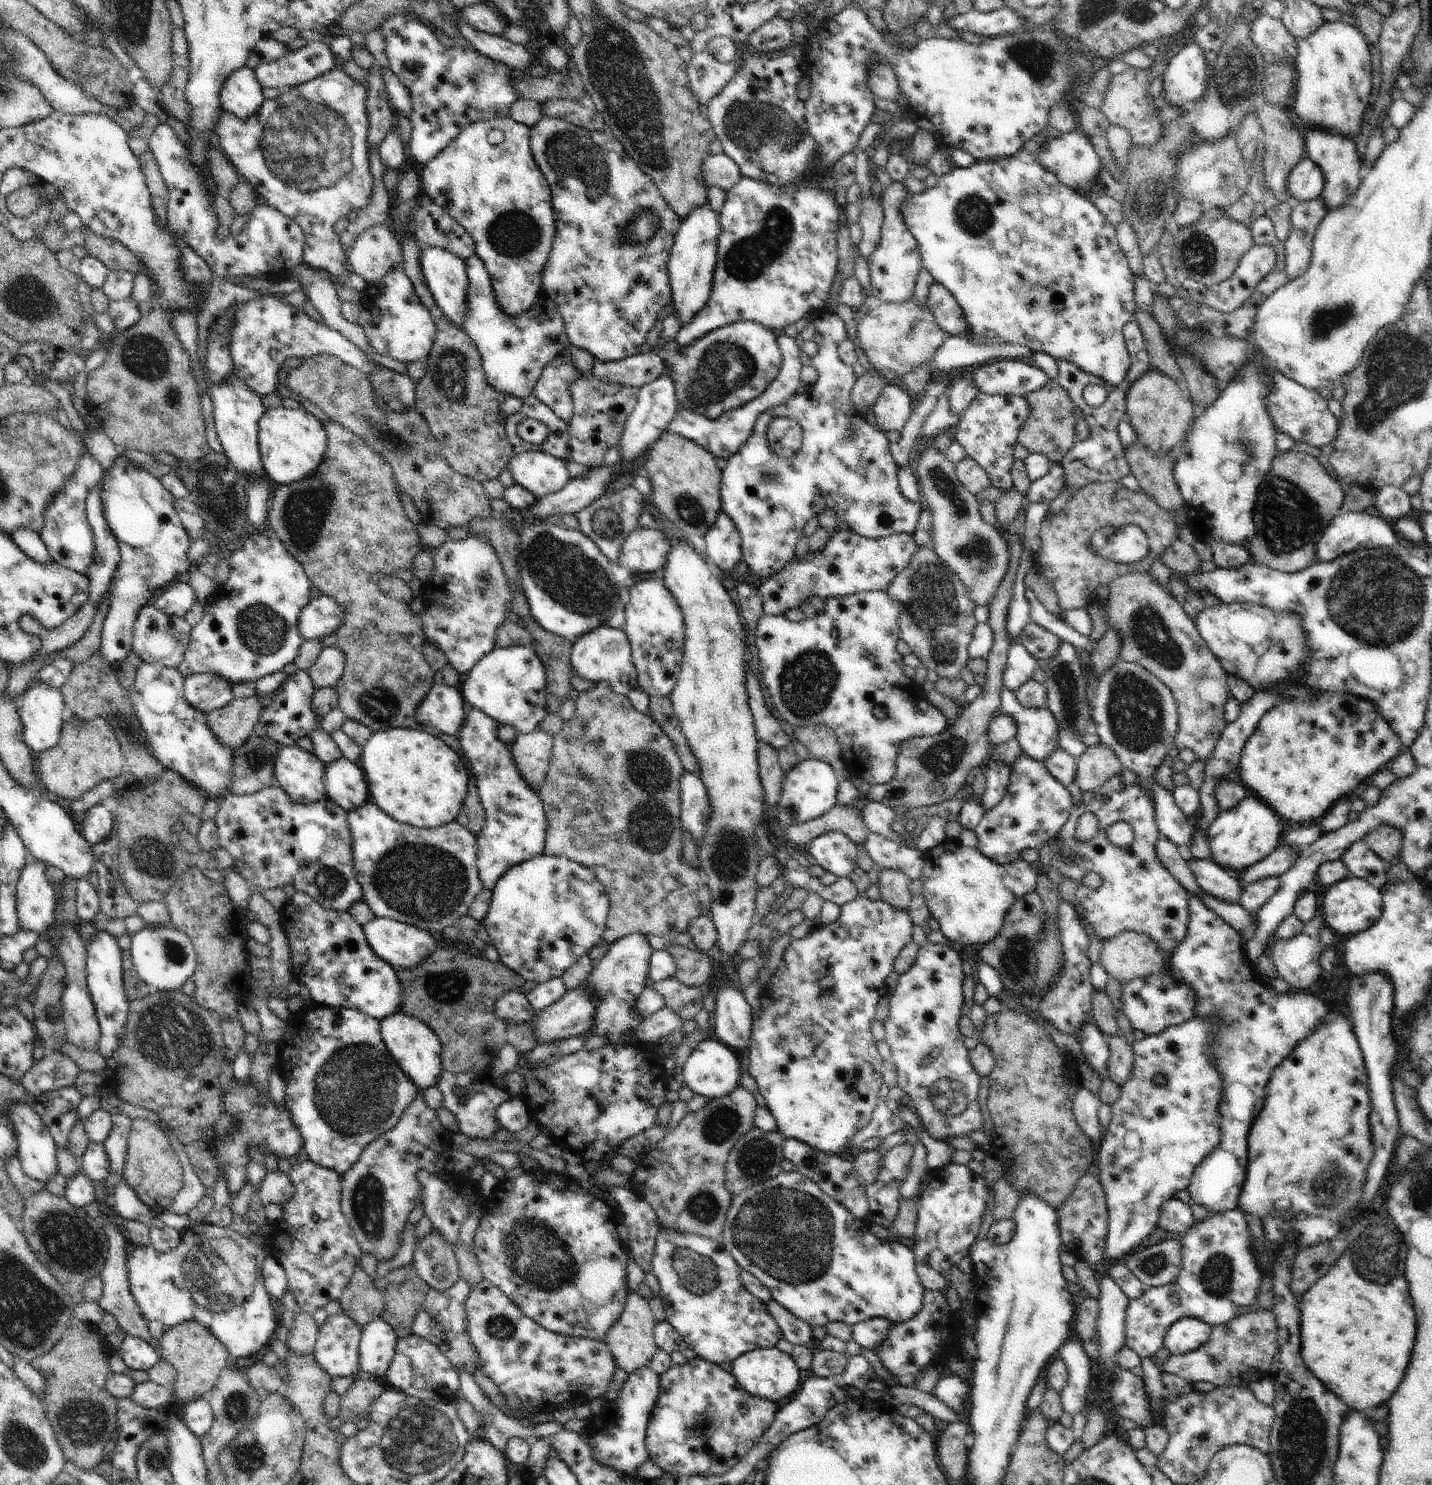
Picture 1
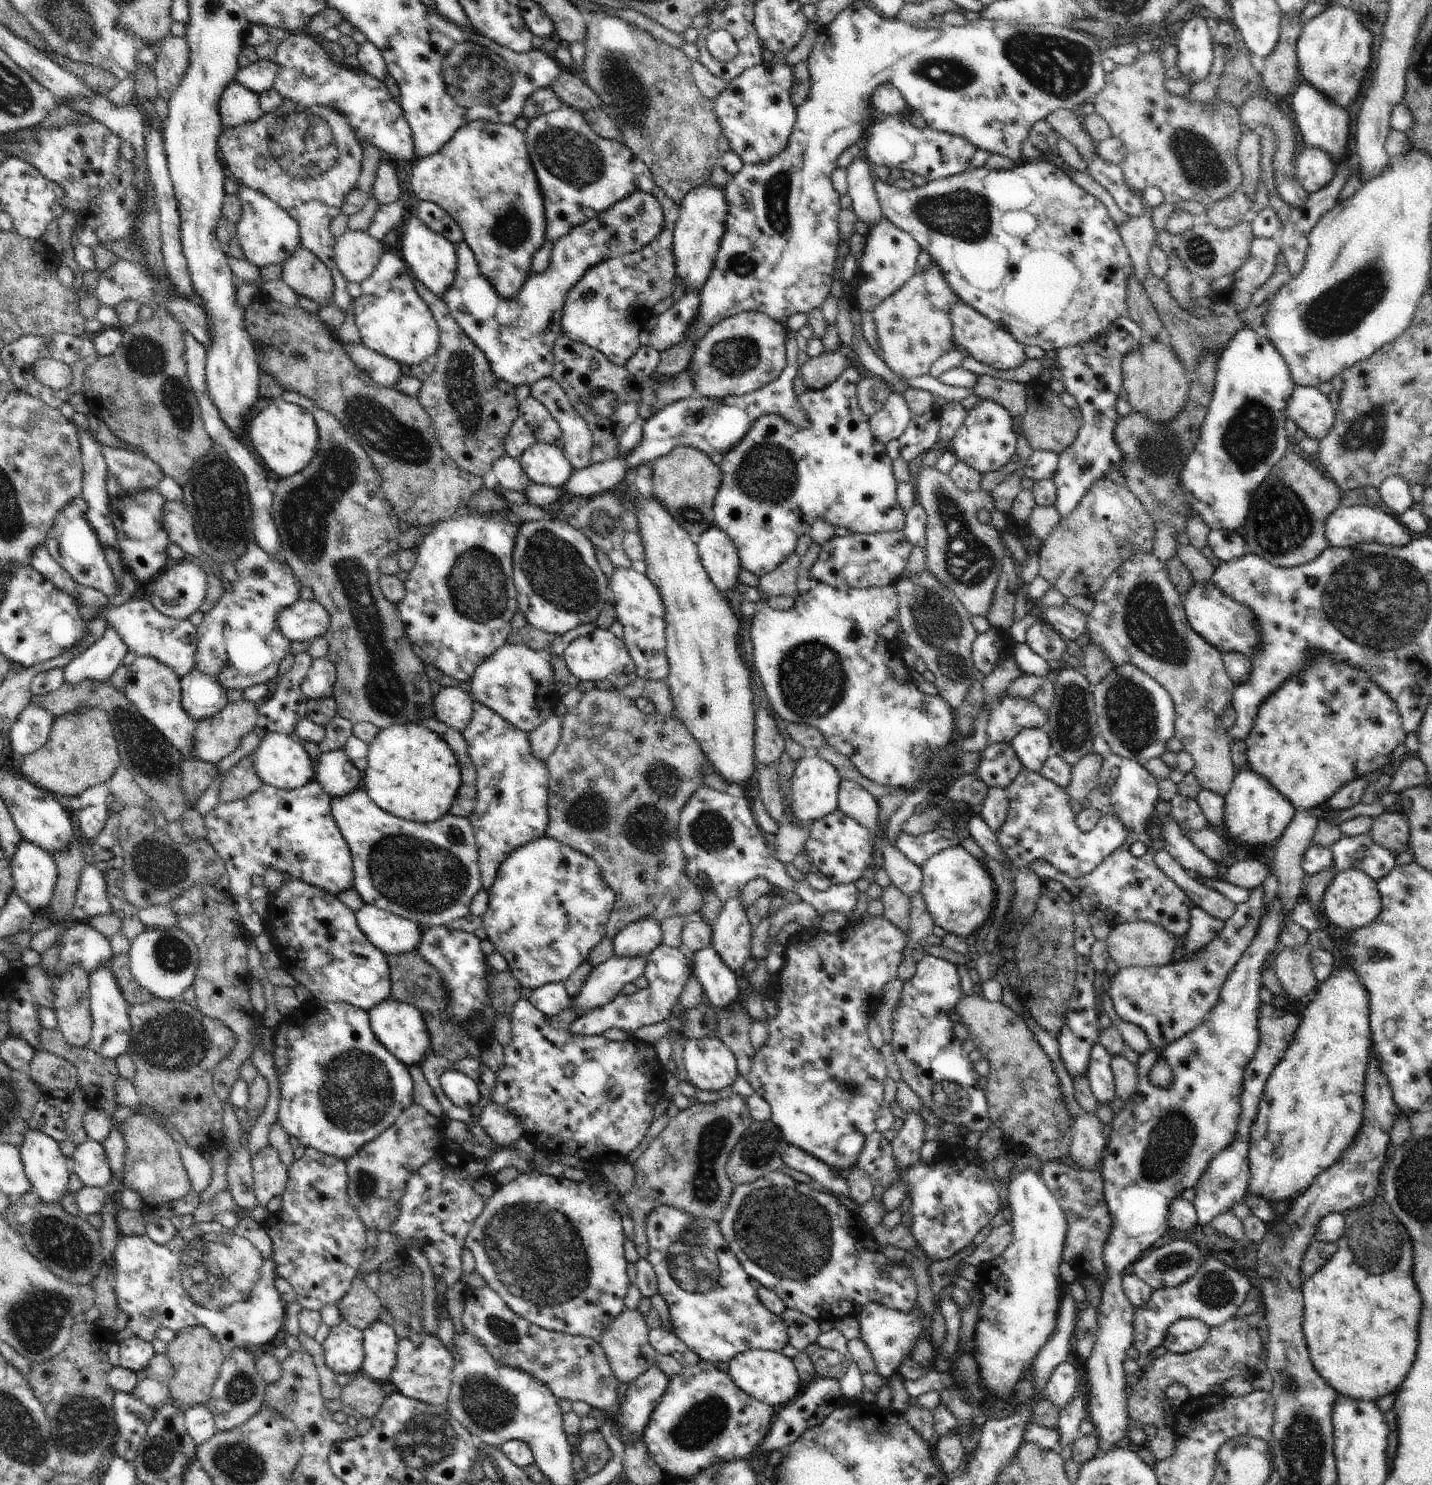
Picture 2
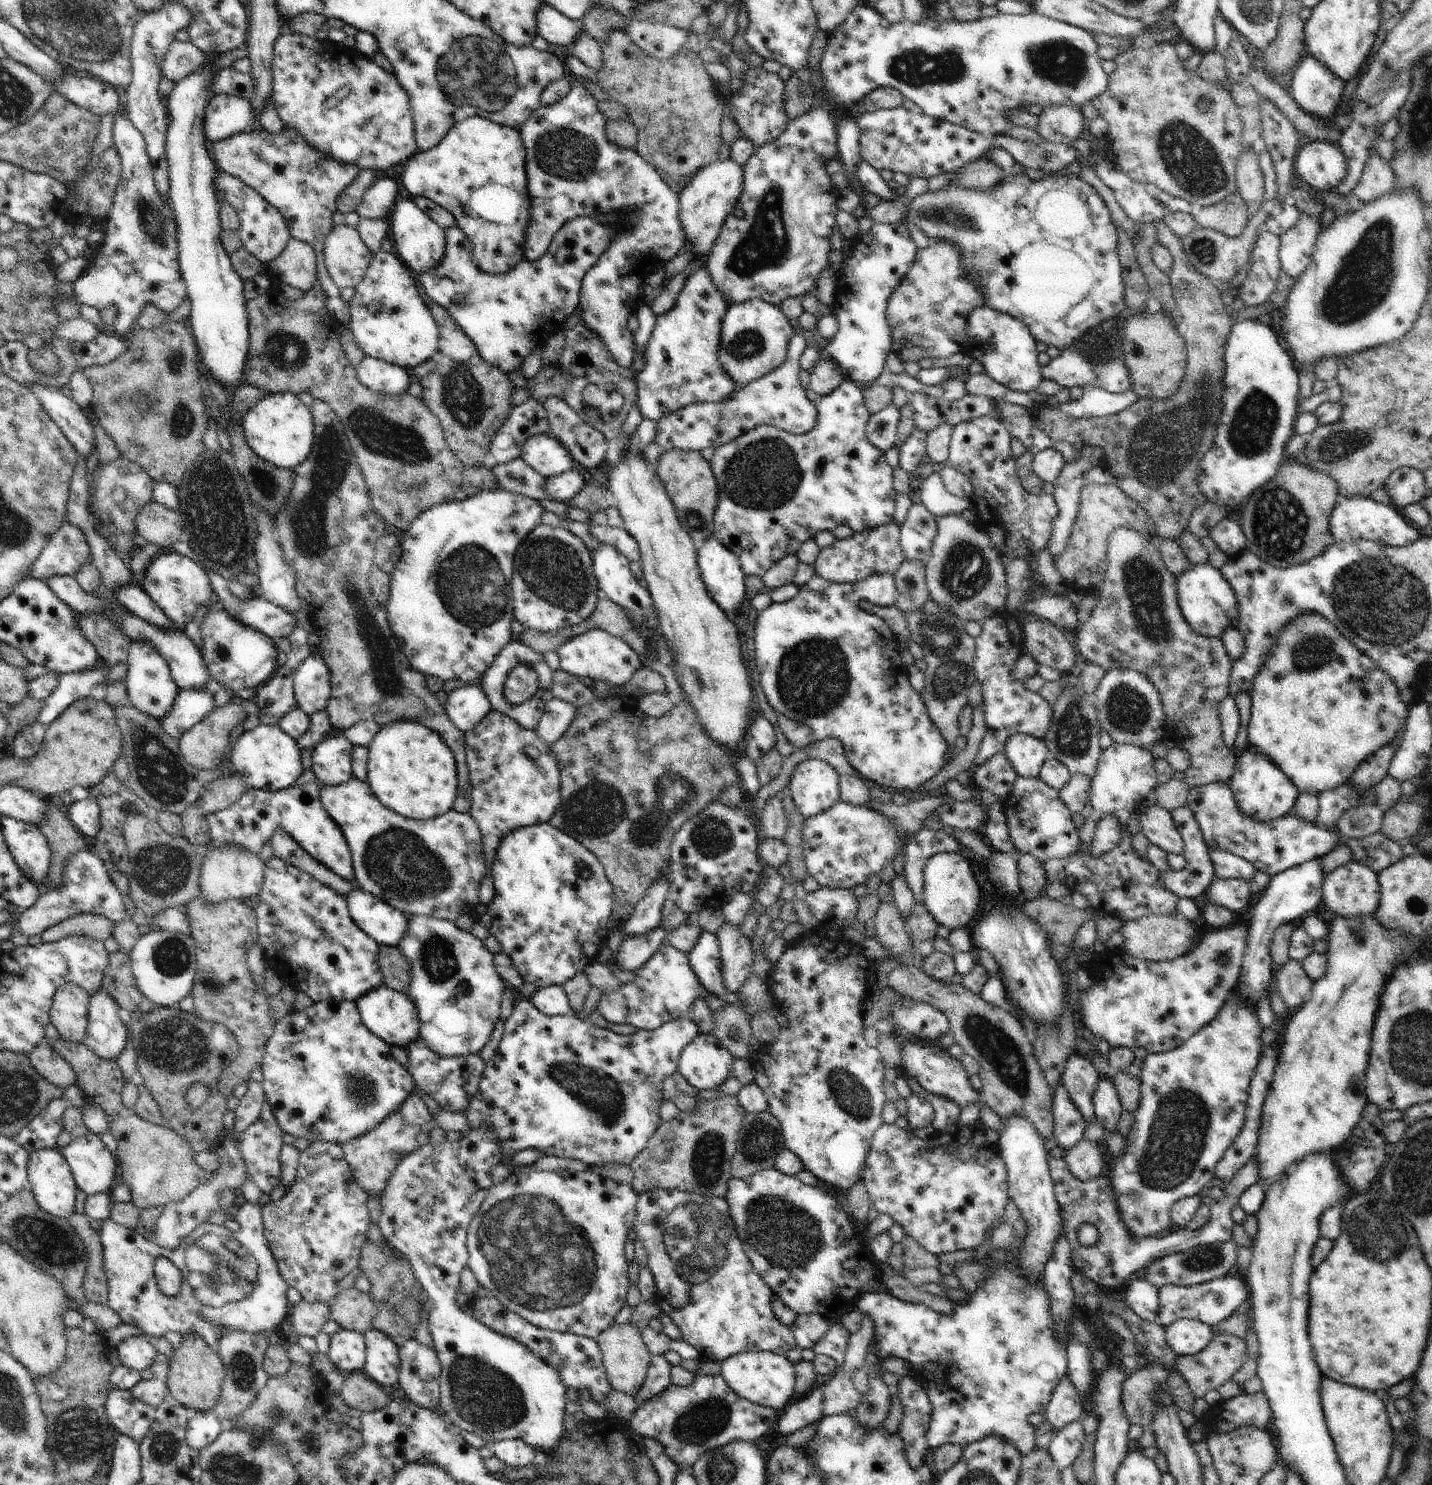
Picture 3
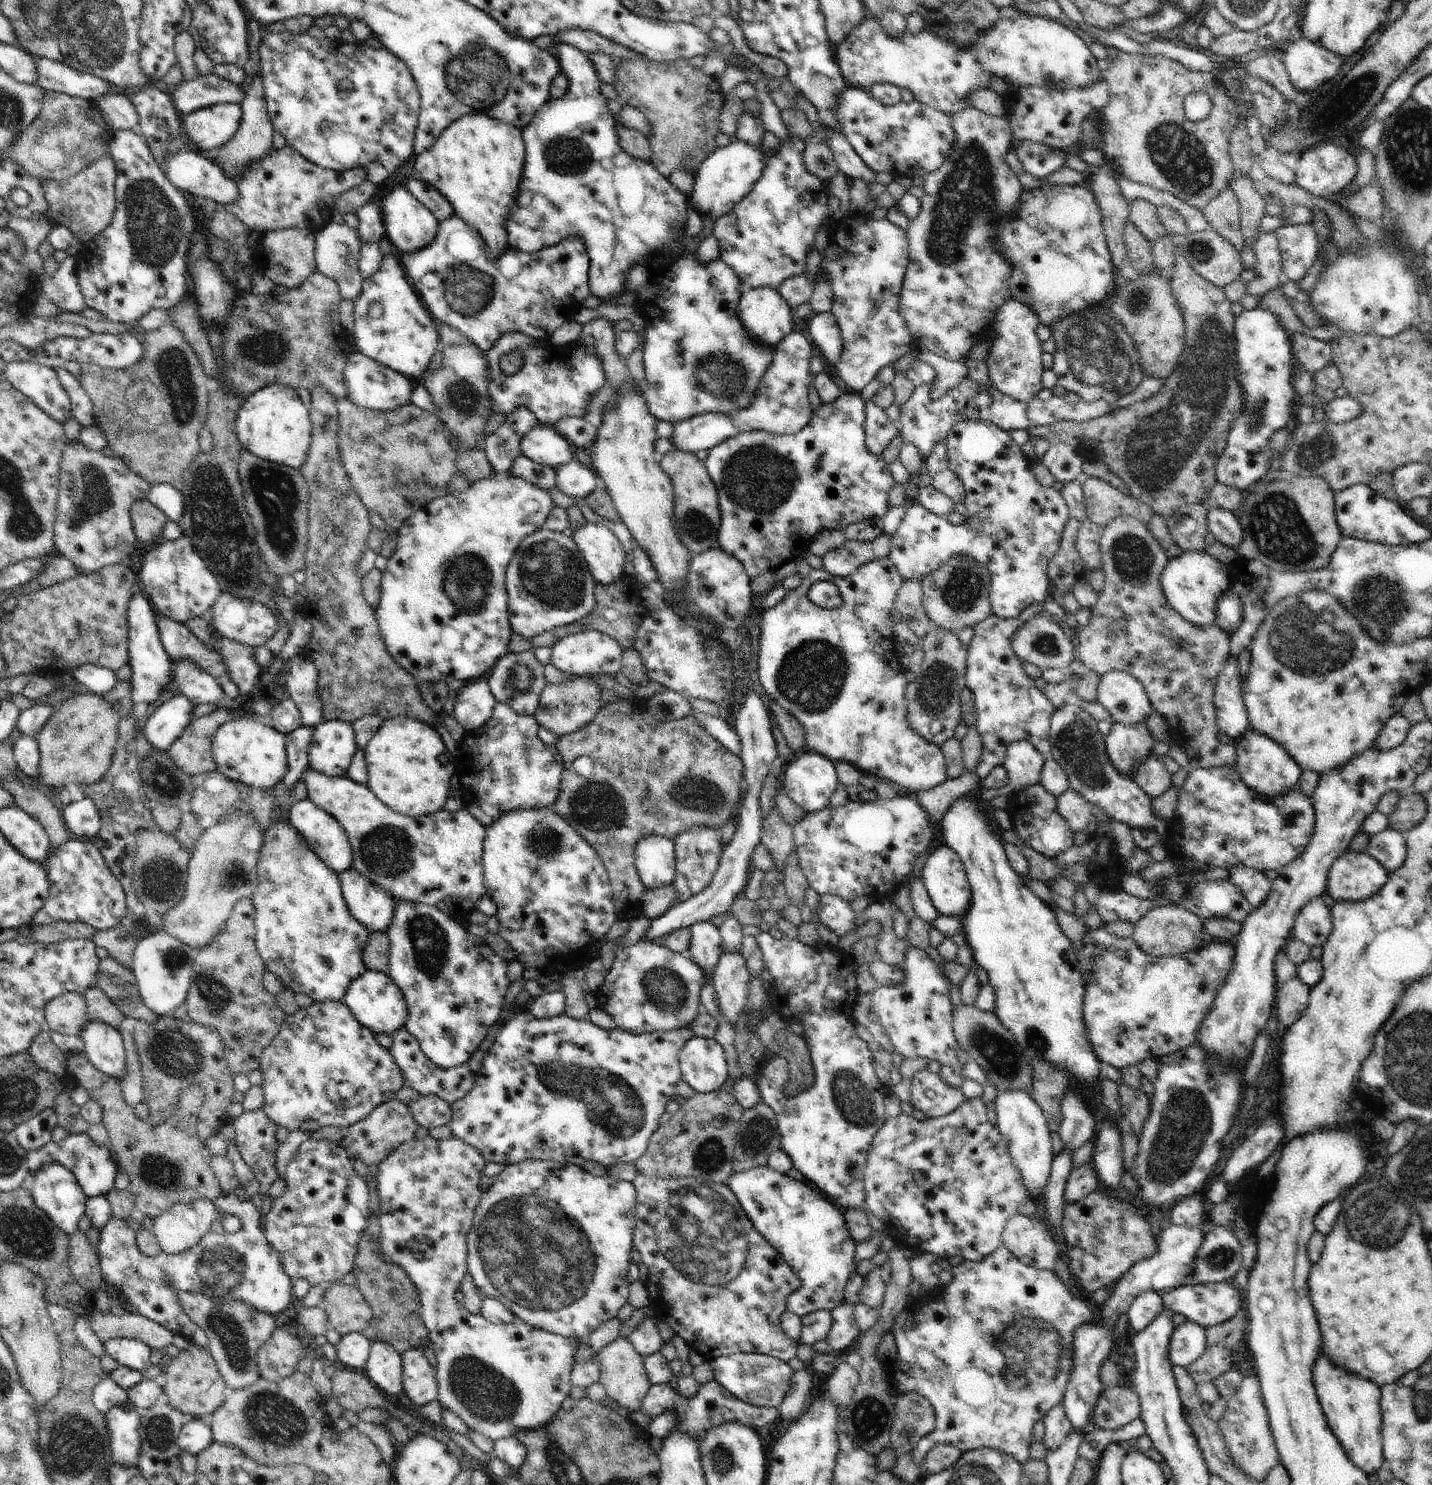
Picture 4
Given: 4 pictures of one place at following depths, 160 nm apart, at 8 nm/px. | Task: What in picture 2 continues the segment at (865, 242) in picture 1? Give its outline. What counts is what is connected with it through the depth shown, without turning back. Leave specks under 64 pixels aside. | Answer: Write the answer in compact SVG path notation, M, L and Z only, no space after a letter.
M859 155L852 160L846 169L848 182L848 195L852 198L851 210L857 220L862 220L868 226L868 232L875 228L883 219L878 196L874 190L874 178L864 155Z

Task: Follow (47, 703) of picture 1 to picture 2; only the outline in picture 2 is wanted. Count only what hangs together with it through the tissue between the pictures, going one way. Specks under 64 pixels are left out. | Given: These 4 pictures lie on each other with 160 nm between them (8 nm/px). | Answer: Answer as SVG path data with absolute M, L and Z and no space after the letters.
M28 704L18 721L10 728L10 752L26 757L46 744L55 720L38 704Z

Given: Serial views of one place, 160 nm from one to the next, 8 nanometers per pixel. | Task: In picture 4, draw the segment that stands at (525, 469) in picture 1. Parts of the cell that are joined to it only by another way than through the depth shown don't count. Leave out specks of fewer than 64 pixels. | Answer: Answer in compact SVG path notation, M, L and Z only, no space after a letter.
M538 423L521 440L521 453L555 469L572 460L572 444L552 426Z

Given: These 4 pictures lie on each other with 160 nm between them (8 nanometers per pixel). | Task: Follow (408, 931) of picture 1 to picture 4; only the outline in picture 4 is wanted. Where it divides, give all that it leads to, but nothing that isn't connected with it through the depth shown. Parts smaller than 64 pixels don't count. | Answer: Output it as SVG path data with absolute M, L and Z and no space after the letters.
M354 868L339 874L339 881L352 916L371 933L386 933L398 905L393 896Z

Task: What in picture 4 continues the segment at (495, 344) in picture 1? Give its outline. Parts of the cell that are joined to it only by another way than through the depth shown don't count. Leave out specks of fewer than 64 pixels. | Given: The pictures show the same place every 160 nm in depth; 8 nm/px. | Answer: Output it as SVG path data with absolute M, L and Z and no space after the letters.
M454 214L439 223L436 238L427 247L398 256L407 278L434 320L465 334L485 353L504 332L523 332L535 341L549 340L556 328L574 320L589 295L589 254L580 235L569 236L532 254L510 247L495 261L490 261L480 233Z

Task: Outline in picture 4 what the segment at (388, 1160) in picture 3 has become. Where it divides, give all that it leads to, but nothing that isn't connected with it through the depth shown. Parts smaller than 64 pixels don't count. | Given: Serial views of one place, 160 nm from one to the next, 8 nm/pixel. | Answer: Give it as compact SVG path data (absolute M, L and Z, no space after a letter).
M394 1099L375 1108L364 1120L347 1128L340 1141L351 1158L360 1158L370 1166L378 1166L391 1152L401 1144L414 1139L419 1124L410 1112L409 1104Z

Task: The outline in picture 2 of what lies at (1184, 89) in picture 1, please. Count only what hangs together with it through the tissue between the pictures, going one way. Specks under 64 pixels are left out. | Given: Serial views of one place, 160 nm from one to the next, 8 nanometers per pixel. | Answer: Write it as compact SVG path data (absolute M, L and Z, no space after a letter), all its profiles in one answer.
M1189 14L1174 41L1178 48L1176 67L1192 85L1207 79L1211 72L1214 58L1212 33L1206 24L1206 16Z

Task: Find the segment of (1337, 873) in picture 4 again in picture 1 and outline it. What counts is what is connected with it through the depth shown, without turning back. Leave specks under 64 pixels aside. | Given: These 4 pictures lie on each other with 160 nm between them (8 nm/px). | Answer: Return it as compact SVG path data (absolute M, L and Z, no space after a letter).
M1351 875L1328 888L1322 900L1321 909L1324 923L1333 933L1344 936L1368 930L1377 920L1380 920L1383 907L1383 896L1380 889L1372 886L1367 880Z

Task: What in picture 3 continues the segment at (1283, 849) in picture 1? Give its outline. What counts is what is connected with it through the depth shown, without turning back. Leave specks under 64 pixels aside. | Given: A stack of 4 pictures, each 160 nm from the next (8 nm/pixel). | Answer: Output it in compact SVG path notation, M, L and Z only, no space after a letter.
M1216 879L1208 886L1207 892L1198 900L1199 905L1203 901L1222 905L1229 908L1232 912L1238 914L1242 908L1249 904L1249 882L1247 880L1237 879Z

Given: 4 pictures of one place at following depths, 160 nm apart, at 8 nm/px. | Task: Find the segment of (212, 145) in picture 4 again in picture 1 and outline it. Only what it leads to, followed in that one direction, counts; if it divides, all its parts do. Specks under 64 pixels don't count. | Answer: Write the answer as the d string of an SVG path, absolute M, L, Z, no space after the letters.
M242 65L242 68L235 70L223 82L219 92L221 108L238 118L248 118L265 101L263 89L256 78L254 69Z

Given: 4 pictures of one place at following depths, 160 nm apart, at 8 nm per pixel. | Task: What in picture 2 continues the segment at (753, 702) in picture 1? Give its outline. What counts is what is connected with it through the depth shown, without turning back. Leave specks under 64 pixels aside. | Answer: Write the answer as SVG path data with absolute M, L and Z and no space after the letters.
M756 704L755 762L770 766L779 762L785 752L785 742L776 726L776 720L762 706Z

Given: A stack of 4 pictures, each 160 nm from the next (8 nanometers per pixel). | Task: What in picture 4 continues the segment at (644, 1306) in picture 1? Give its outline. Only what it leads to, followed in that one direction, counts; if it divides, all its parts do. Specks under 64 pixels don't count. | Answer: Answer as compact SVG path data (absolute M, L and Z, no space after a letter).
M618 1337L608 1343L597 1354L599 1360L599 1382L605 1386L607 1396L630 1410L638 1410L642 1399L650 1390L649 1378L643 1357L627 1337Z

